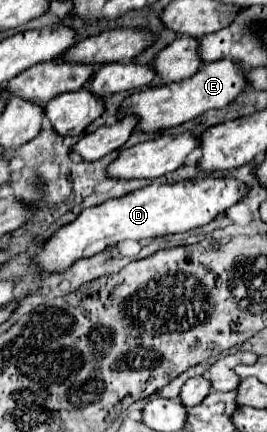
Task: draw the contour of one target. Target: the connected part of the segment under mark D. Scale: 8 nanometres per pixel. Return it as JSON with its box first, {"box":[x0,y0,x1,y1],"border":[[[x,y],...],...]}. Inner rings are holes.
{"box":[35,177,249,273],"border":[[[201,177],[177,181],[173,185],[151,183],[139,191],[133,191],[119,199],[109,199],[97,207],[85,209],[73,223],[61,227],[51,241],[45,243],[41,253],[35,257],[39,267],[47,273],[63,271],[71,267],[77,259],[91,257],[117,245],[125,239],[155,239],[169,233],[191,231],[211,223],[219,213],[241,201],[249,193],[249,187],[233,177]]]}

